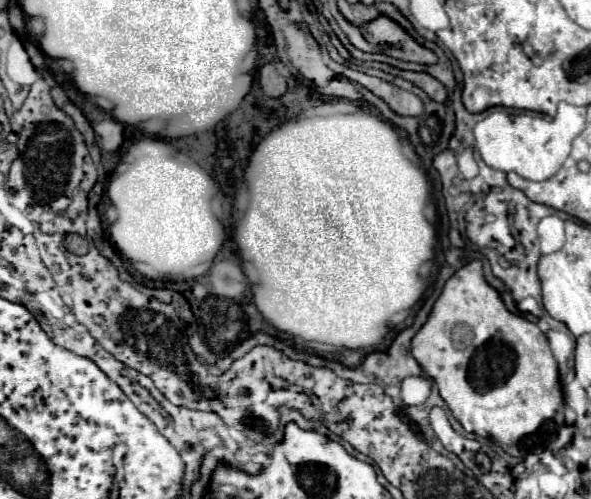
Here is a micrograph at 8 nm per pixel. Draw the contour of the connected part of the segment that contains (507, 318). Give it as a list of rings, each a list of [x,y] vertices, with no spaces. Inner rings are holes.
[[[471,261],[471,263],[467,263],[465,267],[461,267],[459,271],[455,271],[453,277],[449,277],[449,281],[445,283],[445,287],[443,287],[443,291],[441,291],[437,303],[433,305],[433,311],[431,311],[427,323],[425,323],[425,325],[419,329],[419,333],[413,337],[411,353],[413,353],[413,357],[417,359],[417,363],[425,369],[425,373],[437,383],[443,401],[449,405],[453,417],[463,425],[463,429],[465,429],[467,433],[475,433],[475,435],[481,435],[481,437],[491,439],[493,443],[501,445],[501,447],[503,447],[509,455],[513,455],[513,457],[521,457],[521,455],[523,455],[519,441],[521,441],[525,435],[537,431],[545,421],[553,419],[557,425],[563,425],[563,391],[561,391],[561,383],[559,383],[559,365],[557,365],[557,361],[553,359],[553,351],[551,351],[551,347],[549,347],[547,335],[539,329],[537,323],[533,323],[533,321],[529,321],[529,319],[525,319],[525,317],[521,317],[521,315],[515,315],[515,313],[507,311],[507,307],[505,307],[501,295],[485,281],[481,261]]]

